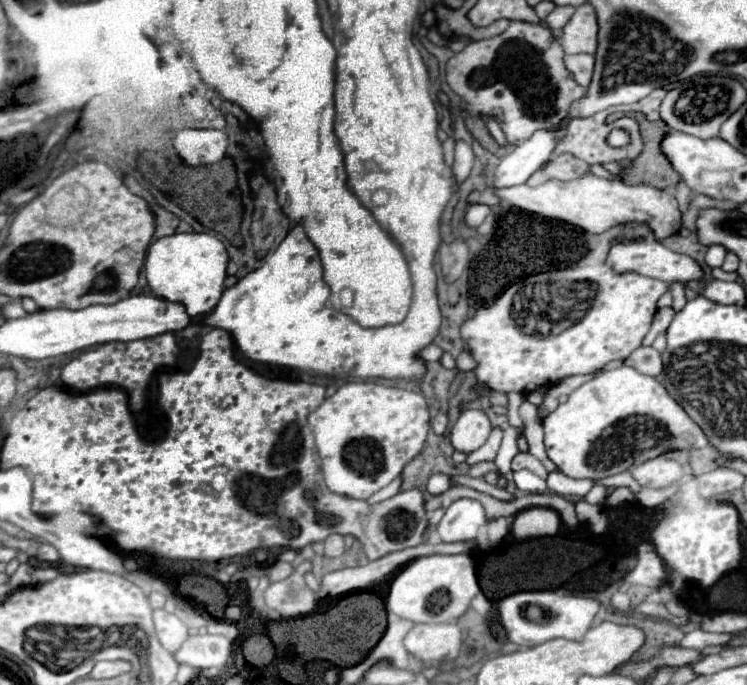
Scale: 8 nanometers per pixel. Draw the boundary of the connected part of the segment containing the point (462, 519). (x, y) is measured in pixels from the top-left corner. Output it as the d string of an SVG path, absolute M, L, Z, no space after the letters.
M461 498L447 508L445 516L437 524L437 534L443 542L473 542L479 528L483 528L487 522L489 520L481 502Z

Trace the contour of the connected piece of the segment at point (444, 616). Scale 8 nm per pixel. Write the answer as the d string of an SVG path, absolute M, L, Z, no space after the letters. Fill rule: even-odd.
M433 554L415 558L395 576L385 606L387 612L411 622L449 622L463 616L469 608L469 602L479 592L481 588L475 576L475 562L469 554Z

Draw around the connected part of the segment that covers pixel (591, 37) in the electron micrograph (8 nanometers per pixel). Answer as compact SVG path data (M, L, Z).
M581 4L565 24L565 54L593 54L597 48L597 16L591 4Z

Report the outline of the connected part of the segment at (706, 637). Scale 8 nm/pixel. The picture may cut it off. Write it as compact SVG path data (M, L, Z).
M697 628L693 632L687 632L677 646L693 648L693 650L703 650L707 646L723 646L729 640L731 640L731 634L711 634L711 632L703 632L701 628Z

